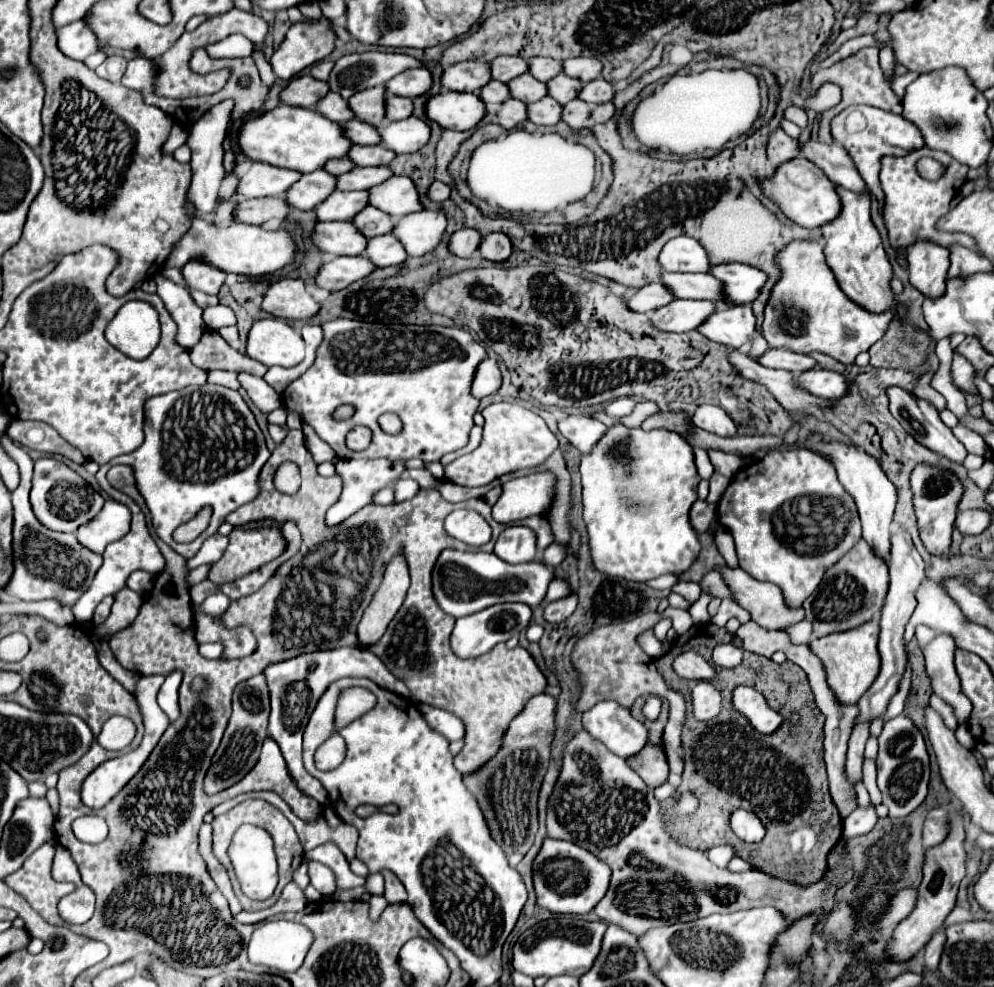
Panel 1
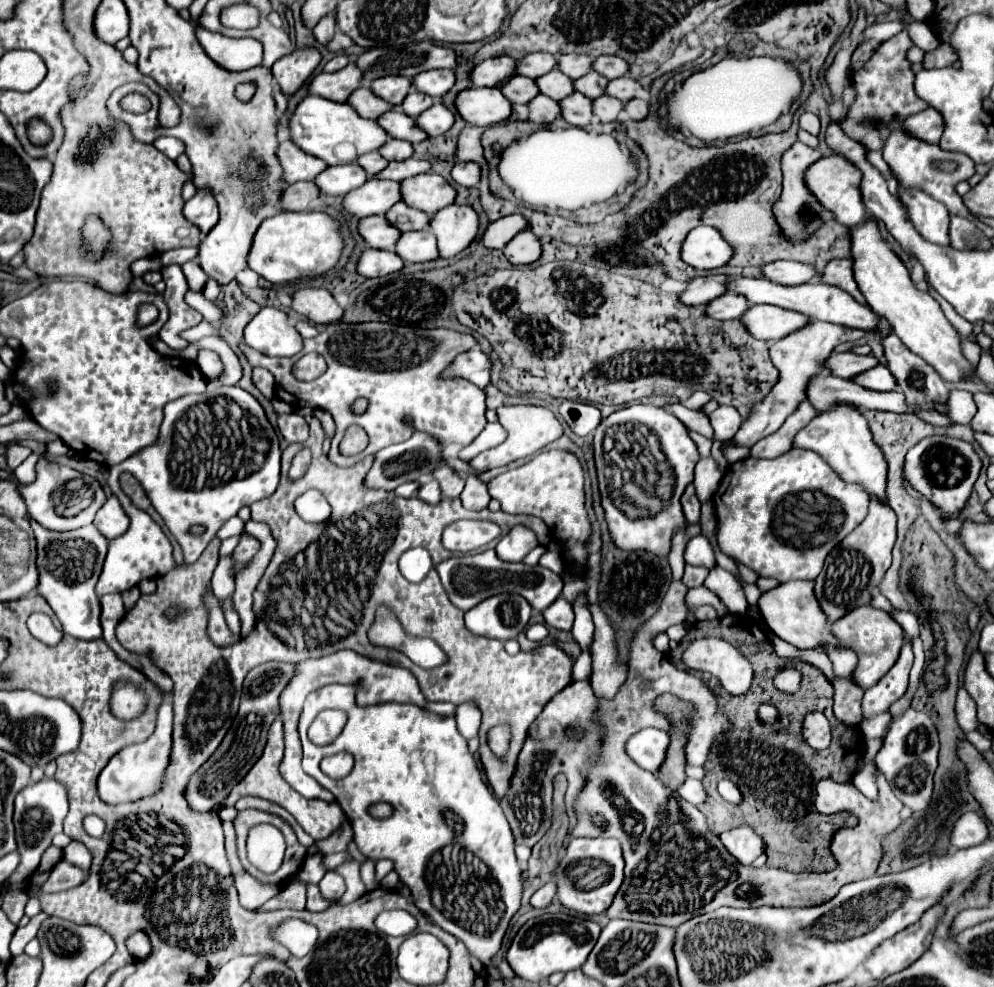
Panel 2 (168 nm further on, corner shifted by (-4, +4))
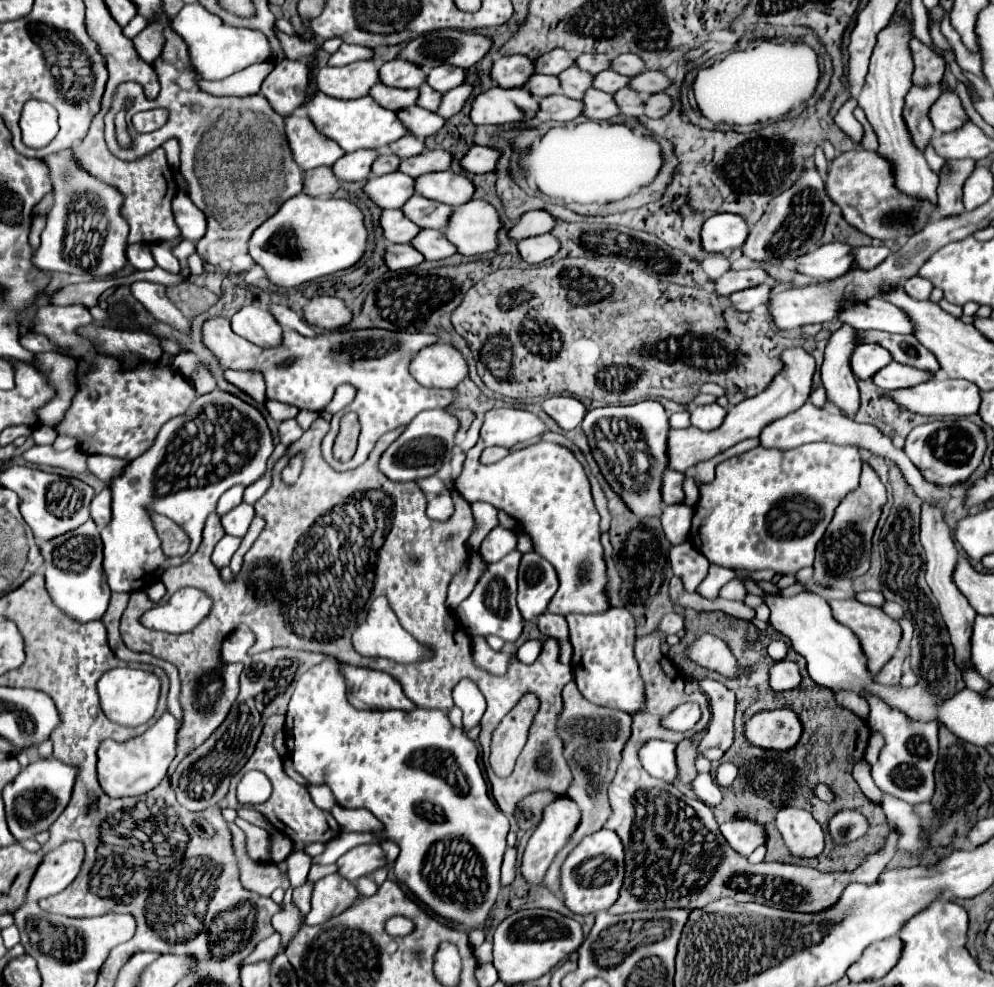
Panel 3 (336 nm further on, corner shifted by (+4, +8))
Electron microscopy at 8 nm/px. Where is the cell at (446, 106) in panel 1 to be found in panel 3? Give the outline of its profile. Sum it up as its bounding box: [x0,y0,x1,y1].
[470,87,538,125]

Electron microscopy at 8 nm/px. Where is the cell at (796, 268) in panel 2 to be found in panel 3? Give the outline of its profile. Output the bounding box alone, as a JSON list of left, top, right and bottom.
[794,243,852,281]

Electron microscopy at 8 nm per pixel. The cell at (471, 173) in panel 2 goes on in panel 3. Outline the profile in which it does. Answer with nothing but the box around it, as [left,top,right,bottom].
[460,147,498,173]

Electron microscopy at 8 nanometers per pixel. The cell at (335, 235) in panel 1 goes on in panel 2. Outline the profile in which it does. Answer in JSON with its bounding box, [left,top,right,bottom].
[360,215,400,249]

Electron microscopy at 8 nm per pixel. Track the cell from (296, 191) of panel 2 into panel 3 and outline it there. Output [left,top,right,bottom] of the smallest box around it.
[302,167,338,197]

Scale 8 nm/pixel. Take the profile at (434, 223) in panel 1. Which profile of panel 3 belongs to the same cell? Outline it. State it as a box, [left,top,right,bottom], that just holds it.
[444,199,500,255]

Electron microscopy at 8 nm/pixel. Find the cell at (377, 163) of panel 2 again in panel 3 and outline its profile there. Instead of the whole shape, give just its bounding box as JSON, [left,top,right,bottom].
[372,151,400,175]

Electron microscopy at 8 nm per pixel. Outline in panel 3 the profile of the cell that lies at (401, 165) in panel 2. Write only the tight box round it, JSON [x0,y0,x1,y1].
[398,149,452,177]

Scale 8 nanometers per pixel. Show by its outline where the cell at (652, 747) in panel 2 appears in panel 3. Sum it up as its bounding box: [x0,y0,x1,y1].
[640,739,676,783]

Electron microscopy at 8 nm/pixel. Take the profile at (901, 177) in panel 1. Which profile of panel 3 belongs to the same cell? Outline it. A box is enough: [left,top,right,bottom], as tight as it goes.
[904,85,940,151]

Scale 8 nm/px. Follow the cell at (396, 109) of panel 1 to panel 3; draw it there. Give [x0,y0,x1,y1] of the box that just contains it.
[416,85,442,111]

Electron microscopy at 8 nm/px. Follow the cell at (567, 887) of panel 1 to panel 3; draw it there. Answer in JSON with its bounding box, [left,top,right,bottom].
[560,829,624,915]

